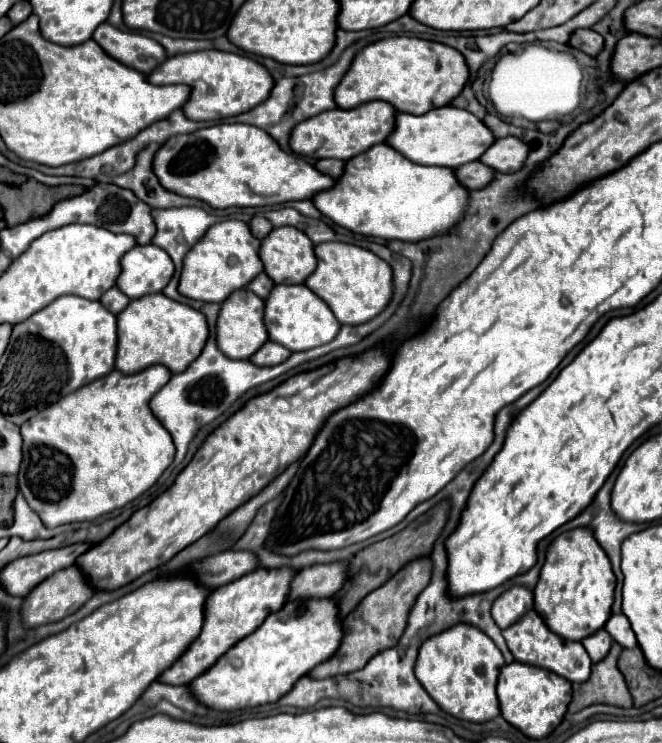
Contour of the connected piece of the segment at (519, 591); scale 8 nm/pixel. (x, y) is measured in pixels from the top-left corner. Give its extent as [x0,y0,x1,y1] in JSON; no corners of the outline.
[491,586,533,630]

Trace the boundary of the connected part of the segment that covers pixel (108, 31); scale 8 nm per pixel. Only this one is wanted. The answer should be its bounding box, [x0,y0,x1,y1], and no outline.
[93,22,167,74]

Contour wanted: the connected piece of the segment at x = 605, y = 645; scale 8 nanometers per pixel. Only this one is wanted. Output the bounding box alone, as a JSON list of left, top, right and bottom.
[583,628,613,664]

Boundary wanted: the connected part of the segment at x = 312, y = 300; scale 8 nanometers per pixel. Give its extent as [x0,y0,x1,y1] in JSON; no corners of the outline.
[265,284,339,352]

